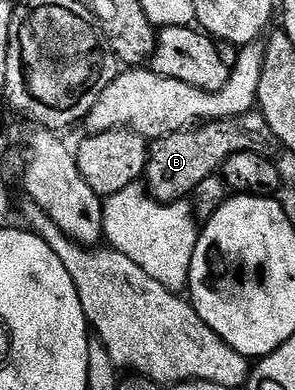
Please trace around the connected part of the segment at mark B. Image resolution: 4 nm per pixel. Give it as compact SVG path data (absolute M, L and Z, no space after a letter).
M258 112L200 124L184 130L182 134L171 134L168 138L158 139L150 147L145 186L156 202L182 202L192 197L203 180L218 175L229 158L237 156L237 152L271 156L274 155L274 150L277 150L275 134Z

